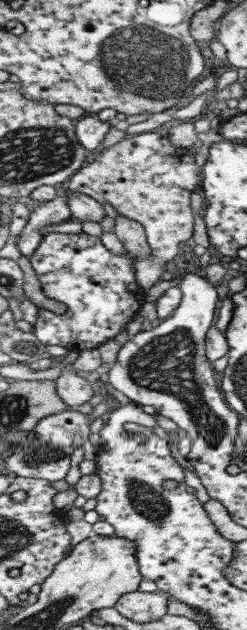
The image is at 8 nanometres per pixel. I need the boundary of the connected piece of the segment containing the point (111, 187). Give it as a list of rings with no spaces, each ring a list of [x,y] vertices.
[[[154,131],[125,136],[102,153],[95,152],[93,161],[70,176],[52,200],[41,202],[29,212],[26,225],[16,236],[18,252],[28,258],[42,238],[40,228],[72,220],[65,196],[72,191],[82,193],[100,204],[108,202],[120,216],[139,222],[142,226],[152,251],[148,258],[134,263],[133,267],[138,286],[145,294],[162,276],[165,264],[169,260],[179,259],[178,244],[192,238],[190,196],[200,181],[194,161],[188,149],[170,144],[167,138]]]

